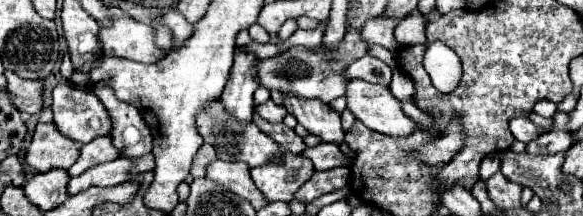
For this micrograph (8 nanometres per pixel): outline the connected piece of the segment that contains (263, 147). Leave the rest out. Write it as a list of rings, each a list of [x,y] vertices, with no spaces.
[[[219,98],[217,102],[213,102],[213,106],[209,106],[209,110],[205,110],[205,114],[197,114],[197,132],[207,144],[217,148],[217,158],[221,160],[241,160],[255,168],[265,162],[279,162],[283,158],[279,146],[269,136],[265,136],[253,122],[249,122],[249,126],[241,126],[241,122],[229,122],[229,118],[225,118],[225,108],[221,106]]]

